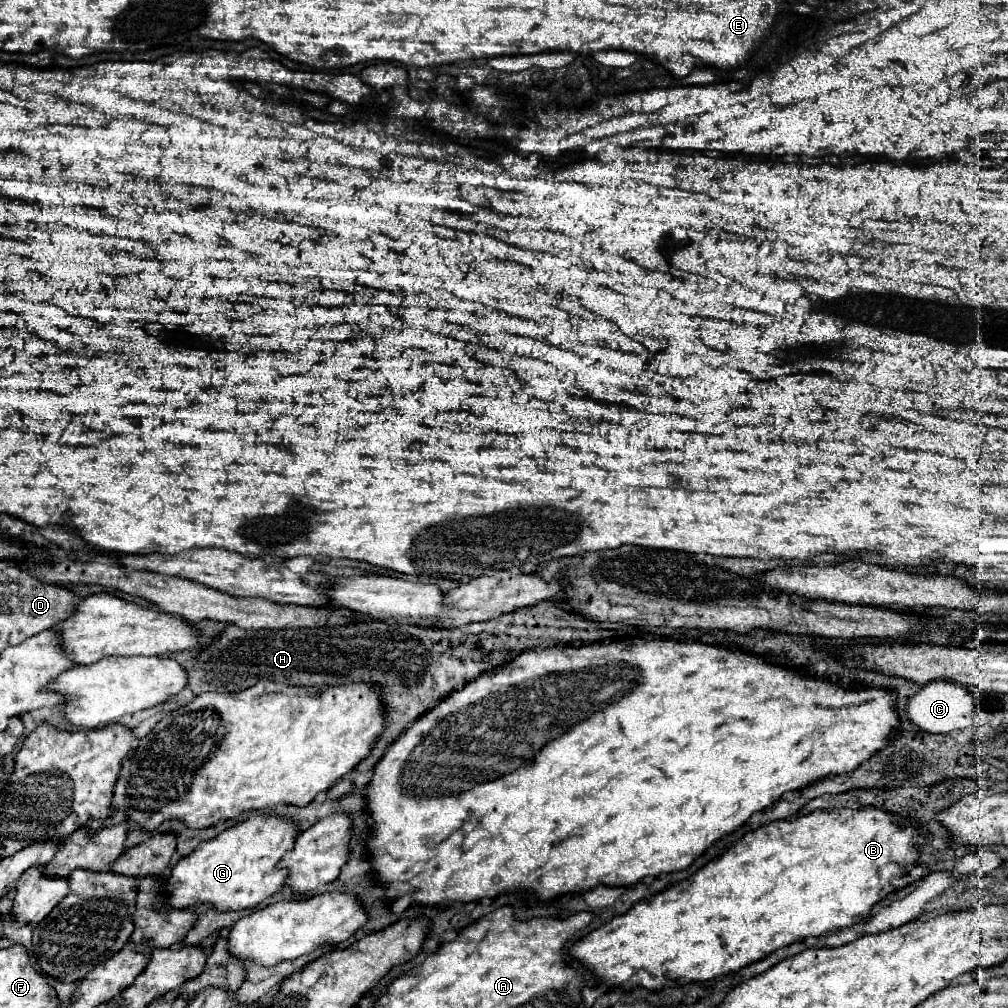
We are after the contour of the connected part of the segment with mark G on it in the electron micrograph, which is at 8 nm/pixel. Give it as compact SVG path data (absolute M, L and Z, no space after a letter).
M252 815L236 823L174 865L166 881L168 905L186 909L198 903L212 903L218 911L238 911L266 901L288 879L288 871L278 867L278 863L294 847L298 835L298 823L278 815Z

